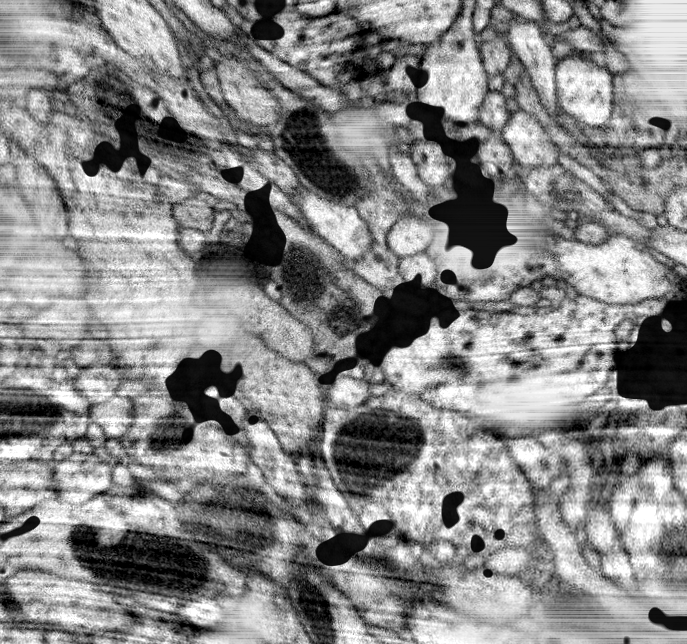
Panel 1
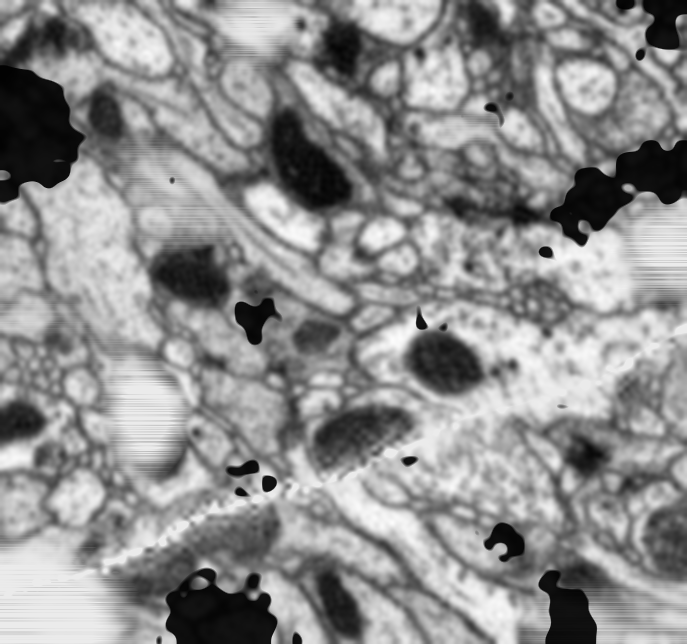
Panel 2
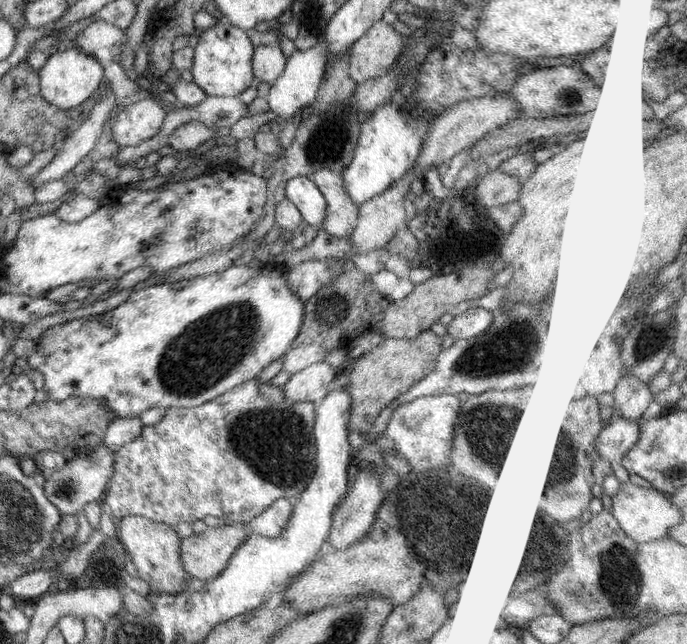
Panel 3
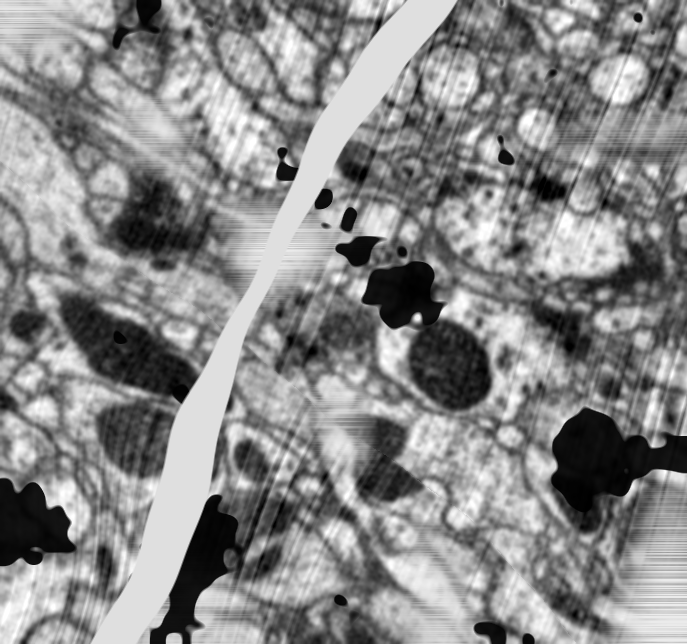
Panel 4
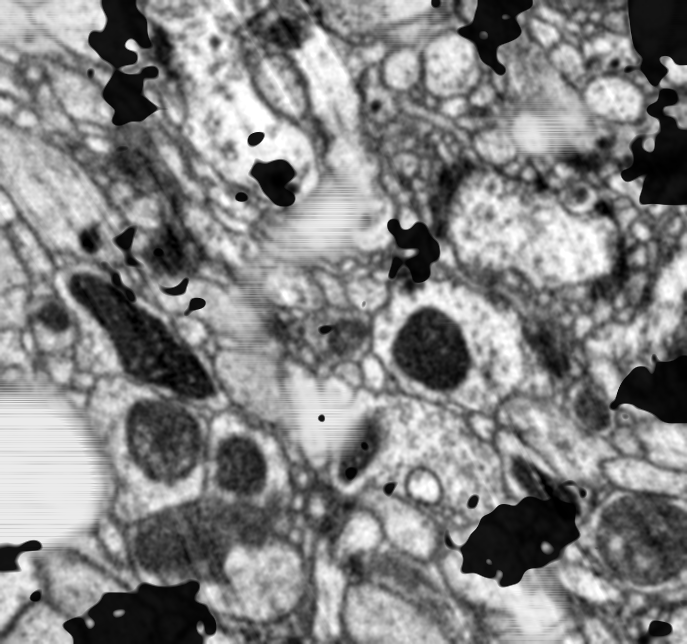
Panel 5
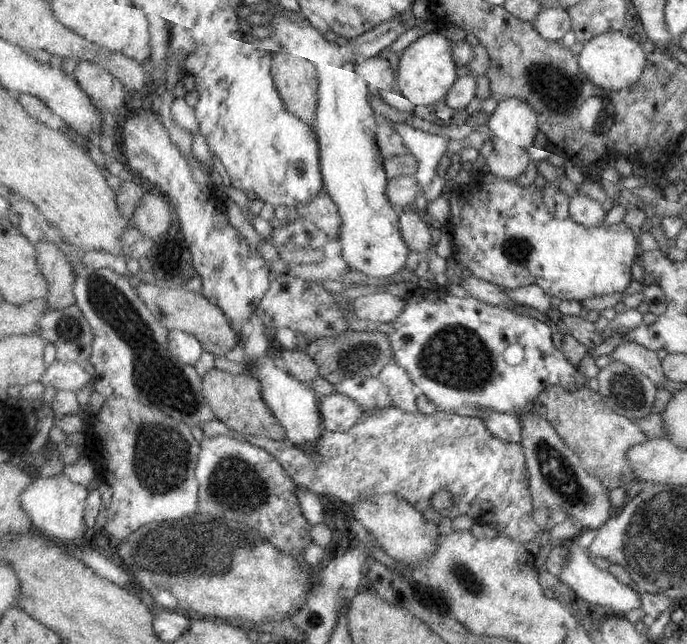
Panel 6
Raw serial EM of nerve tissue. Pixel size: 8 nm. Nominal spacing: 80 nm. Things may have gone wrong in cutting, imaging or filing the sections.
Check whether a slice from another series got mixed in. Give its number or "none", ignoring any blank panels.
none

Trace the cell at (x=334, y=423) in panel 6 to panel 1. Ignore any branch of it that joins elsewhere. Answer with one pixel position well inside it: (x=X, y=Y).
(x=350, y=392)

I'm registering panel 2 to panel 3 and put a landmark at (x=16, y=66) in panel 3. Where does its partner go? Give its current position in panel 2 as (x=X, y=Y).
(x=643, y=69)

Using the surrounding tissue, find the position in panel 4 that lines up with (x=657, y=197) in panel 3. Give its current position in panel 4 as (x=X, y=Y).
(x=32, y=176)

